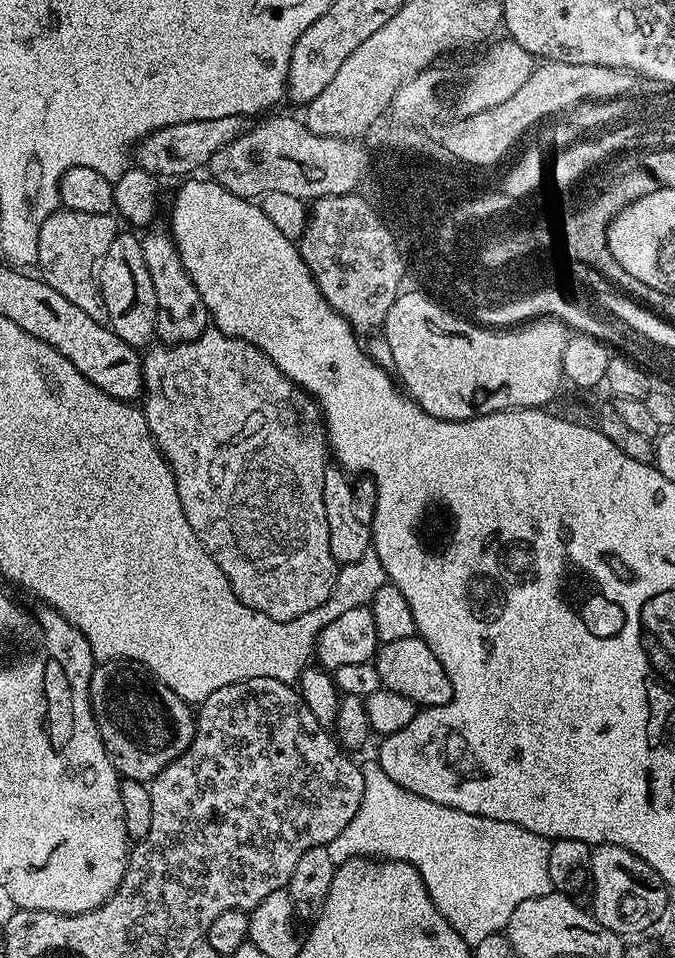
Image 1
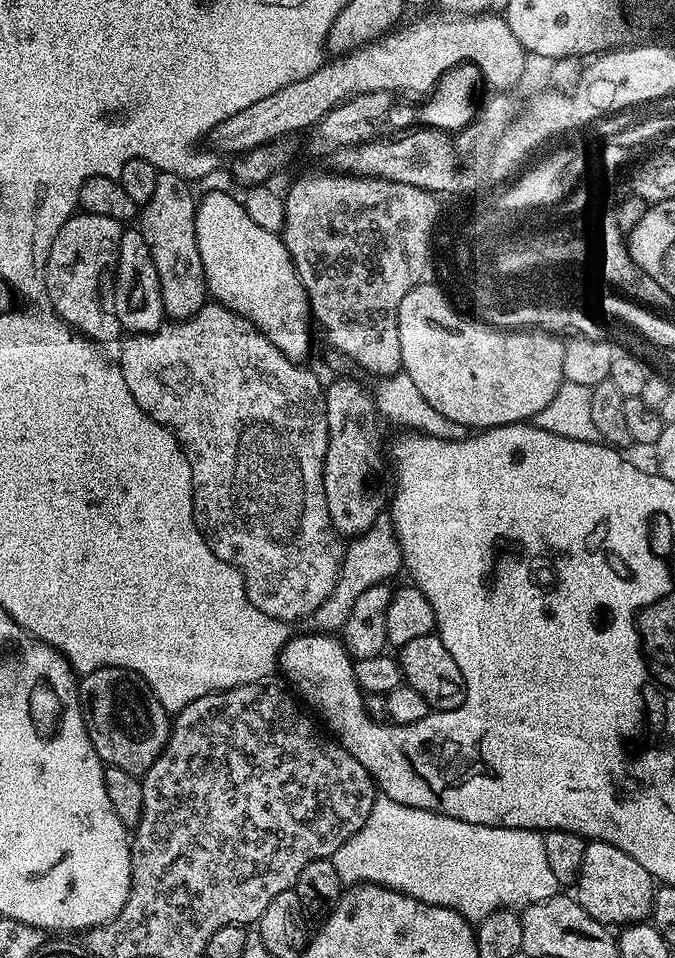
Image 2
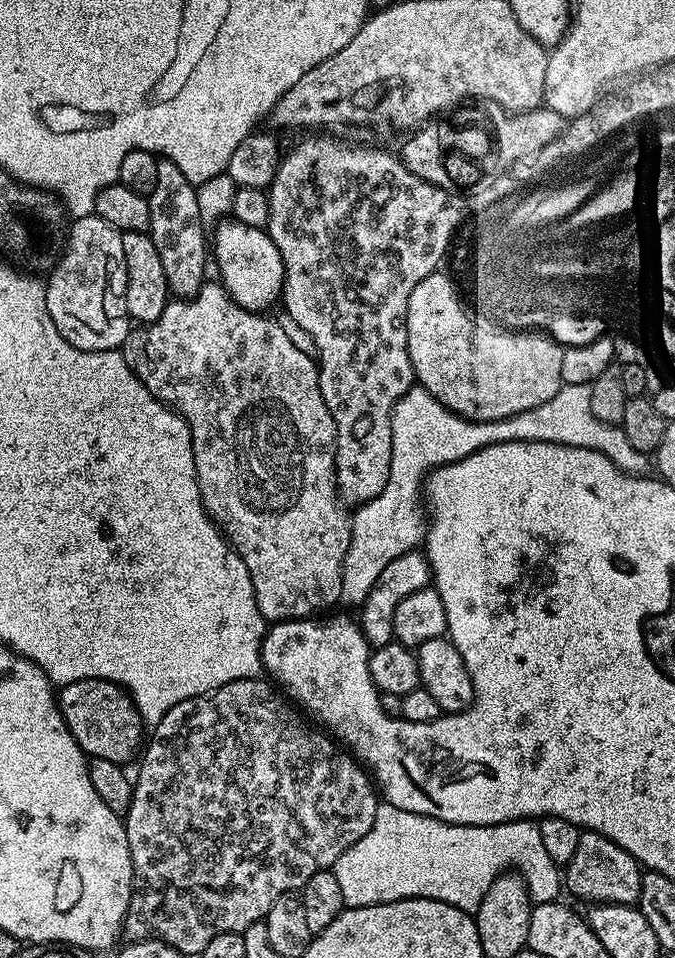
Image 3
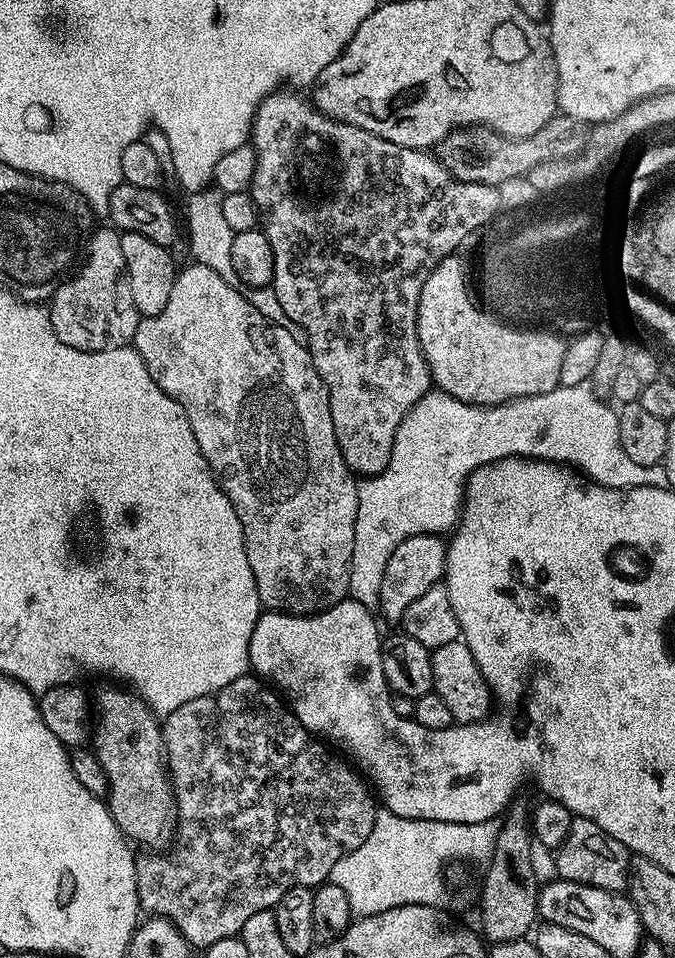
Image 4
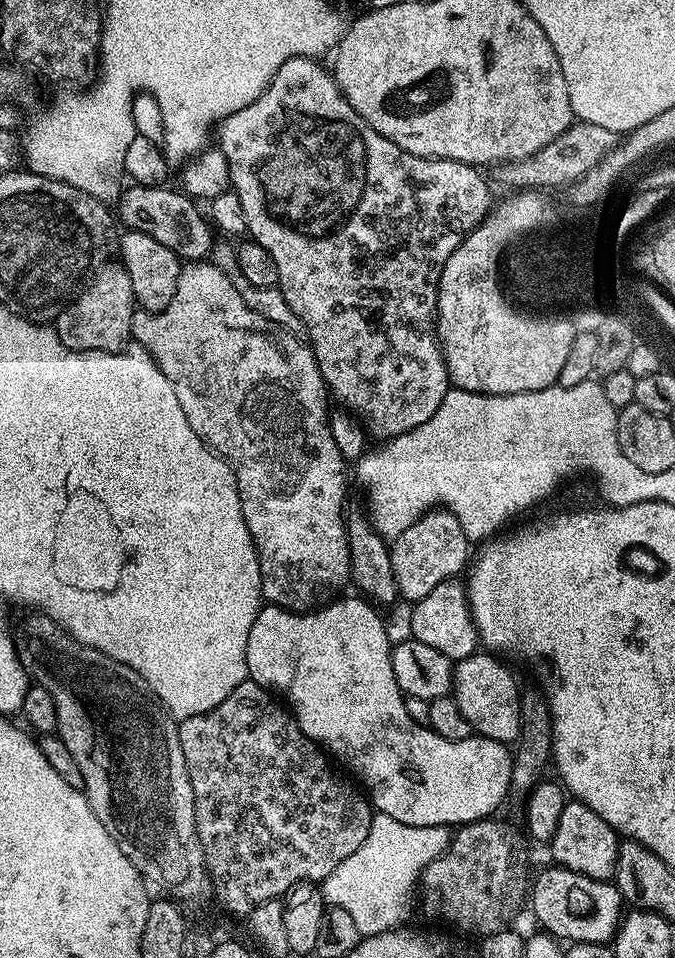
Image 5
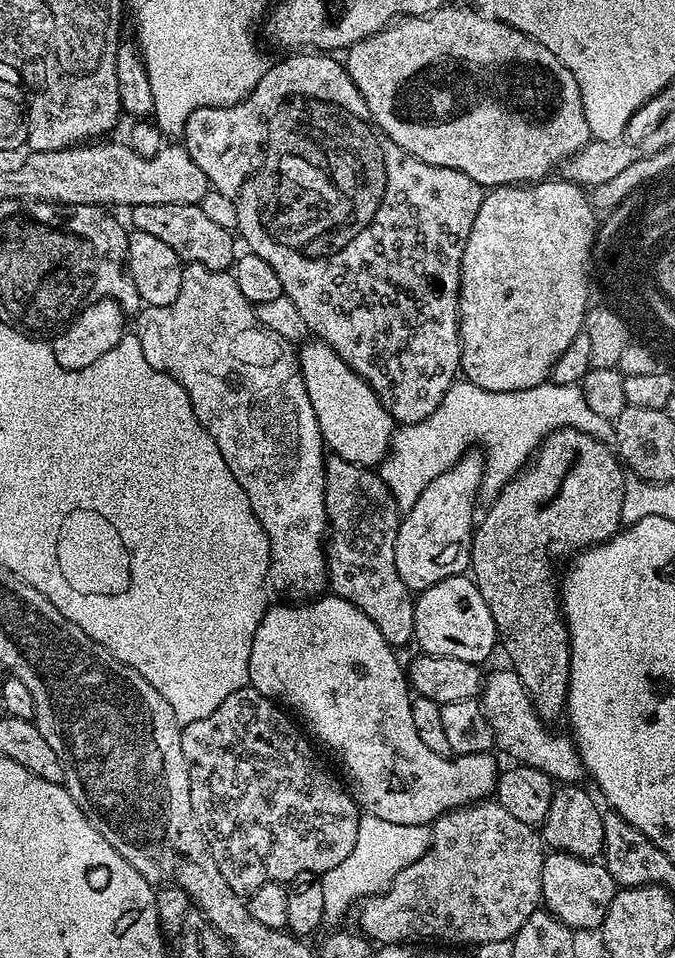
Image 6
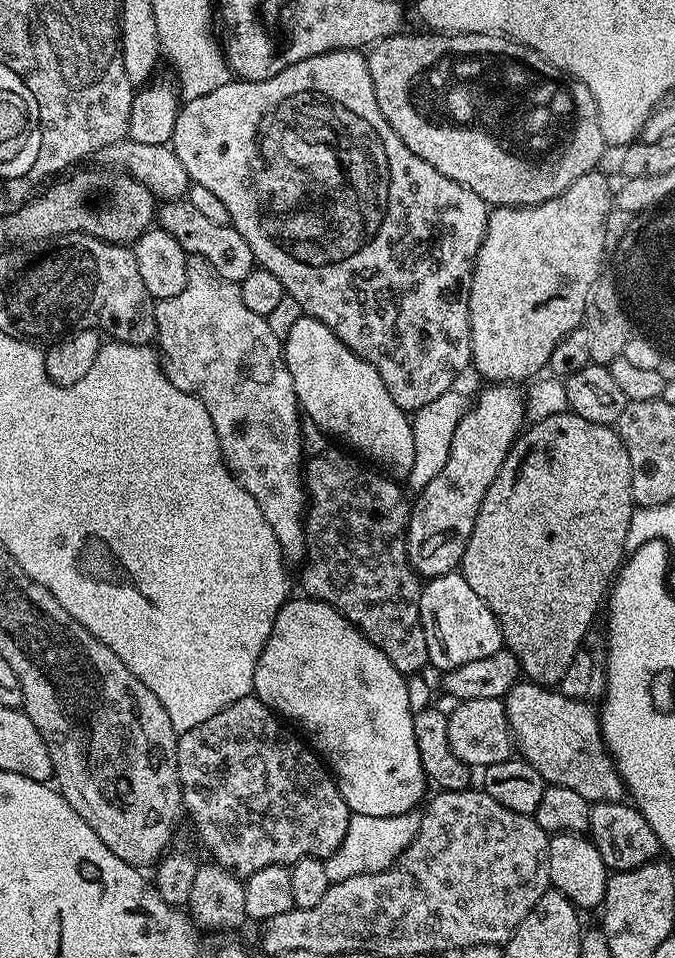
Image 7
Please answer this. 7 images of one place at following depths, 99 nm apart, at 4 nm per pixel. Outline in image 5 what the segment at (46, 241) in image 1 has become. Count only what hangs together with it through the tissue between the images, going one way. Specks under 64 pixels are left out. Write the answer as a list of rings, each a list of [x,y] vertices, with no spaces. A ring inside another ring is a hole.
[[[119,263],[99,269],[80,295],[56,317],[54,327],[60,341],[75,352],[118,352],[129,343],[132,319],[138,310],[130,274]]]

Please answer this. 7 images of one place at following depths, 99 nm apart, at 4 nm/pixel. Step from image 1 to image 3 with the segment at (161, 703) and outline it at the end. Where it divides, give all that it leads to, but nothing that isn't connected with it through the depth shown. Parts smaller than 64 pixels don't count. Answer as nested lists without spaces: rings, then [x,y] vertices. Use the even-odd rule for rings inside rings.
[[[109,680],[70,682],[59,689],[58,699],[66,726],[70,734],[74,734],[85,756],[106,758],[124,766],[132,755],[135,757],[141,751],[142,741],[146,736],[146,725],[140,719],[140,711],[133,704],[132,697],[119,684]]]

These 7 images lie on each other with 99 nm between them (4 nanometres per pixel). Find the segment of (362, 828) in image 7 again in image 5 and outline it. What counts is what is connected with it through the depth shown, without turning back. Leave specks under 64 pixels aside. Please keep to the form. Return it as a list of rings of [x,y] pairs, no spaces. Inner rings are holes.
[[[376,812],[370,822],[370,834],[366,834],[366,842],[350,854],[343,862],[338,862],[334,870],[322,882],[325,905],[346,910],[354,926],[358,926],[361,937],[373,936],[388,931],[389,928],[398,928],[412,912],[412,891],[418,888],[420,875],[448,848],[450,832],[443,824],[438,826],[406,826],[398,822],[398,818],[390,818],[386,814]]]

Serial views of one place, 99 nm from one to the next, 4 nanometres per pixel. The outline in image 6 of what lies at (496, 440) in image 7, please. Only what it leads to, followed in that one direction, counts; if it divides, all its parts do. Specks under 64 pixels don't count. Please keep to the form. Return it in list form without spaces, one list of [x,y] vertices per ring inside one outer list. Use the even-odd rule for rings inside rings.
[[[469,450],[450,470],[438,474],[438,478],[418,494],[418,502],[403,513],[394,542],[394,566],[398,566],[398,578],[402,578],[414,594],[469,571],[474,521],[478,516],[475,496],[481,495],[483,487],[483,451]]]

